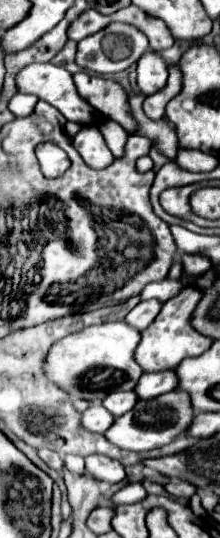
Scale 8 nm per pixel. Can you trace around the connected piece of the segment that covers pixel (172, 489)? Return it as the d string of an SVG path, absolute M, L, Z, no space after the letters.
M168 482L166 486L166 492L170 494L170 496L174 496L174 498L178 498L178 500L188 500L192 494L194 494L194 486L192 484L188 484L188 482L180 482L180 484L172 484L172 482Z

